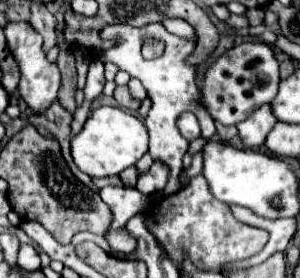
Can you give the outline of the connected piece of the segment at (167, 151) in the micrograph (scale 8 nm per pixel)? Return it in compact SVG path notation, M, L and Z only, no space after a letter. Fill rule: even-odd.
M109 25L101 31L101 39L117 39L117 45L101 51L95 59L99 61L111 61L115 65L119 65L119 69L127 71L131 77L139 79L143 83L143 87L147 89L147 95L153 103L145 125L149 129L149 137L151 137L151 157L153 161L161 161L169 167L169 179L165 185L165 195L173 195L181 189L179 183L179 171L181 171L181 159L187 153L189 141L185 137L179 135L179 129L175 125L177 117L185 111L195 113L195 117L199 119L201 125L201 137L213 135L215 133L215 123L209 117L209 111L201 105L201 93L197 87L197 67L187 63L187 57L195 51L195 43L181 39L177 35L171 35L163 25L147 25L147 27L131 27L131 25ZM145 39L161 39L165 43L165 53L159 59L147 61L141 55L141 47L145 43Z

